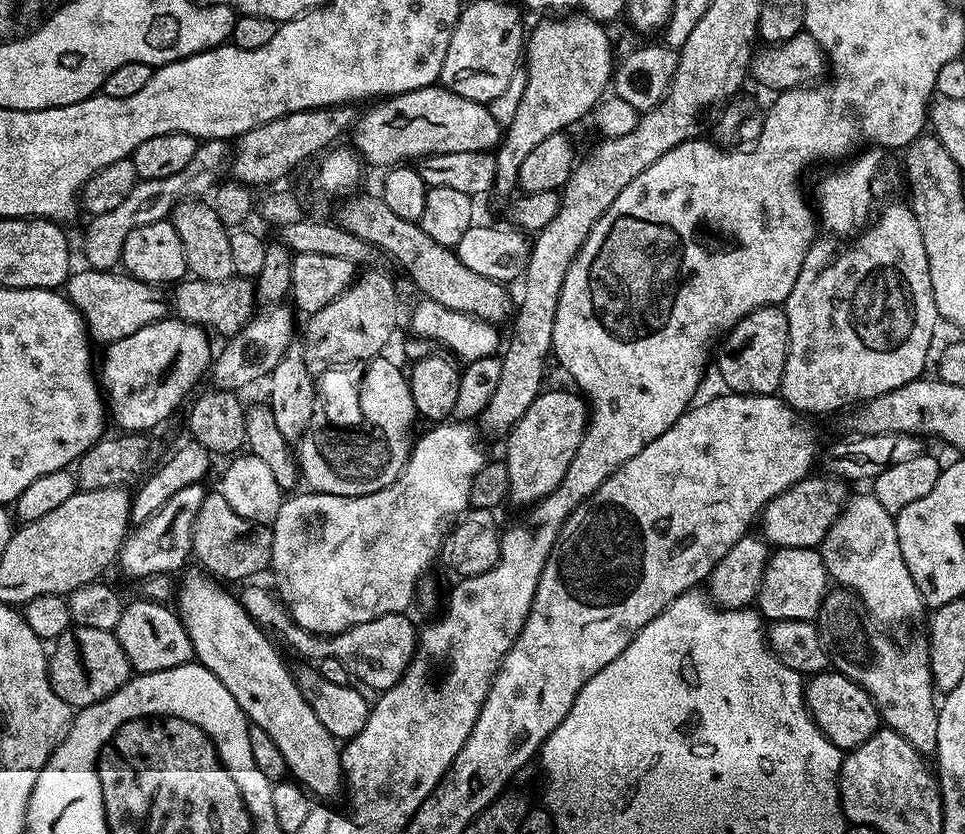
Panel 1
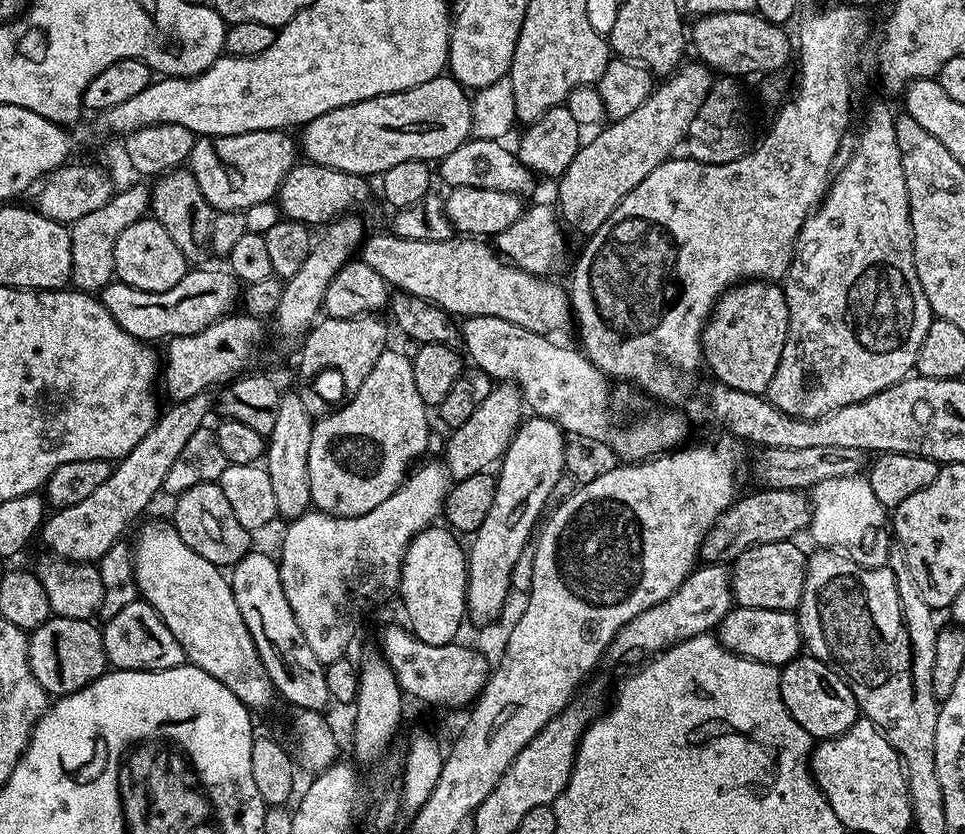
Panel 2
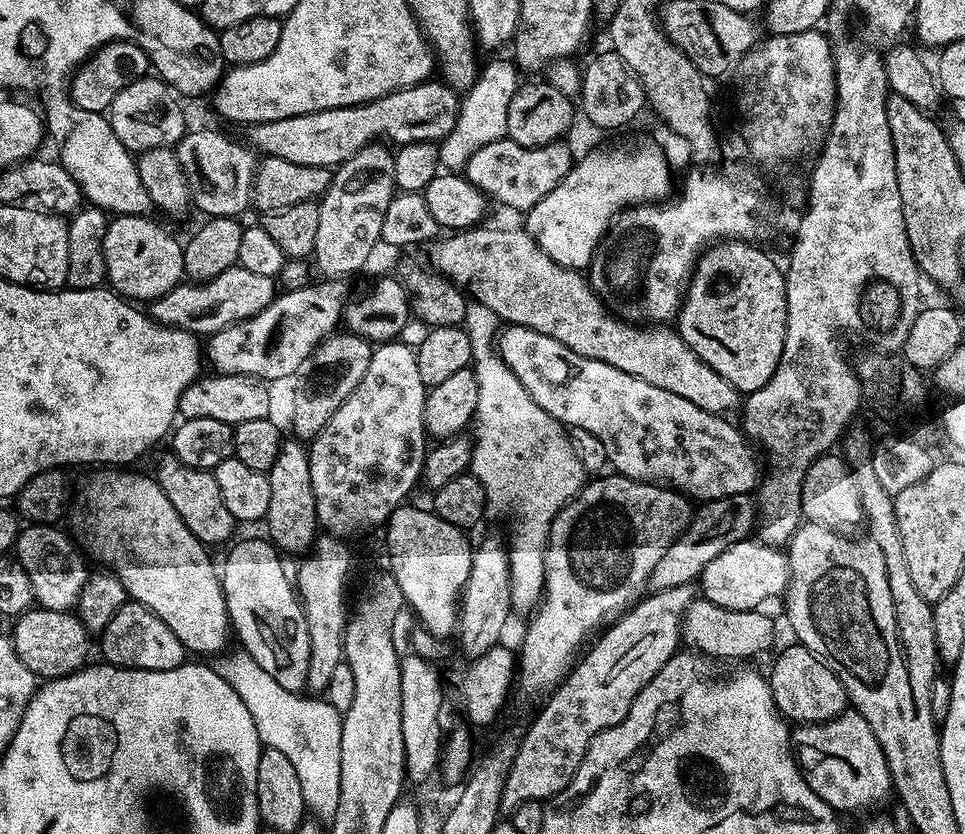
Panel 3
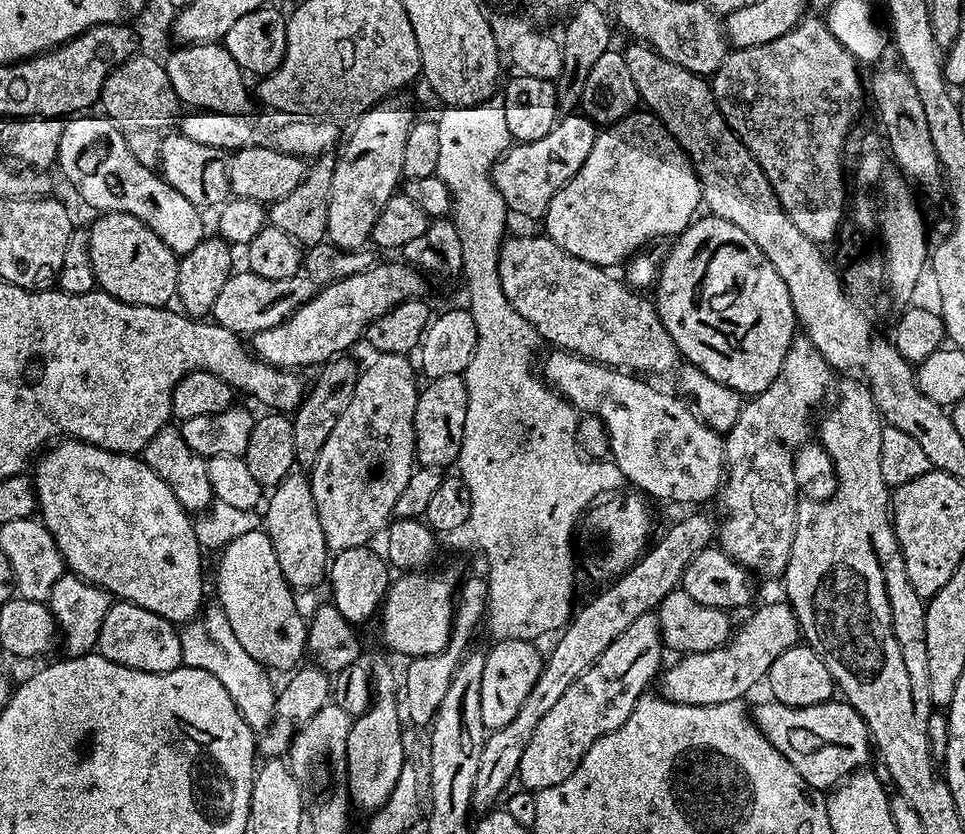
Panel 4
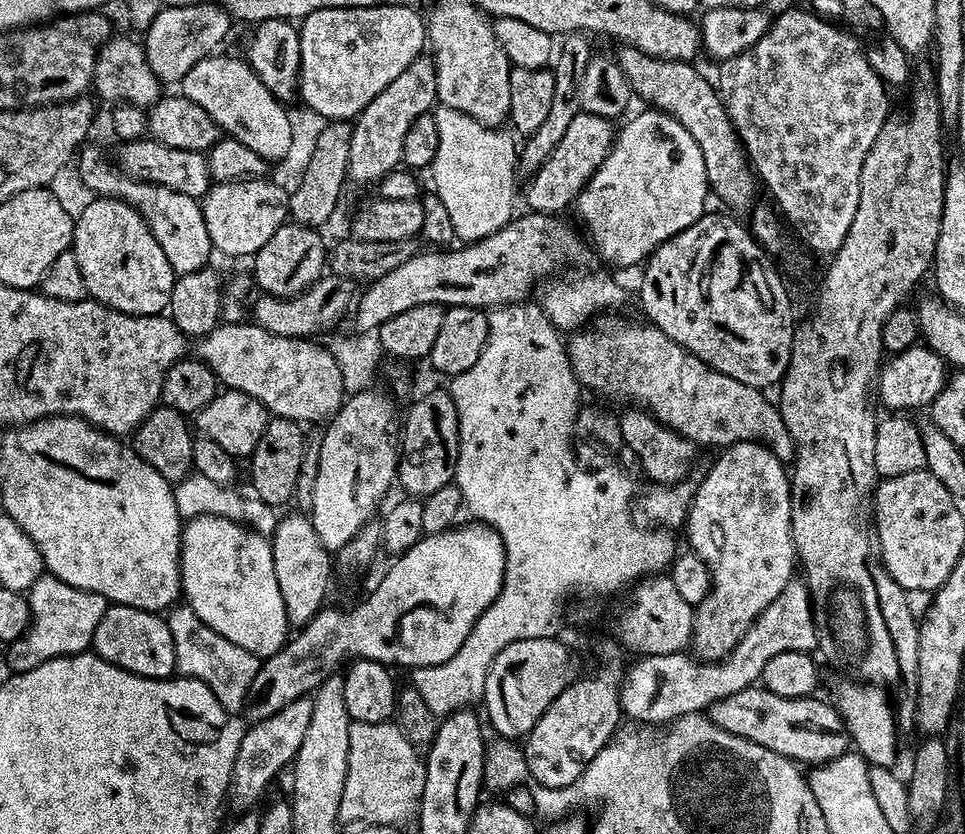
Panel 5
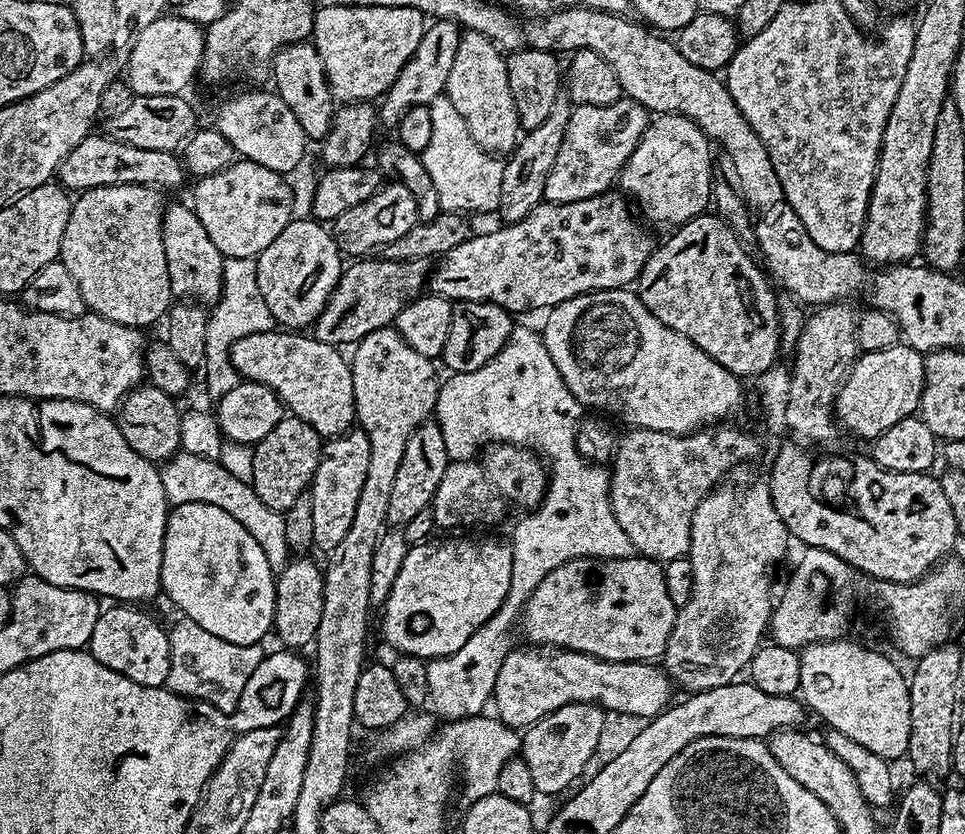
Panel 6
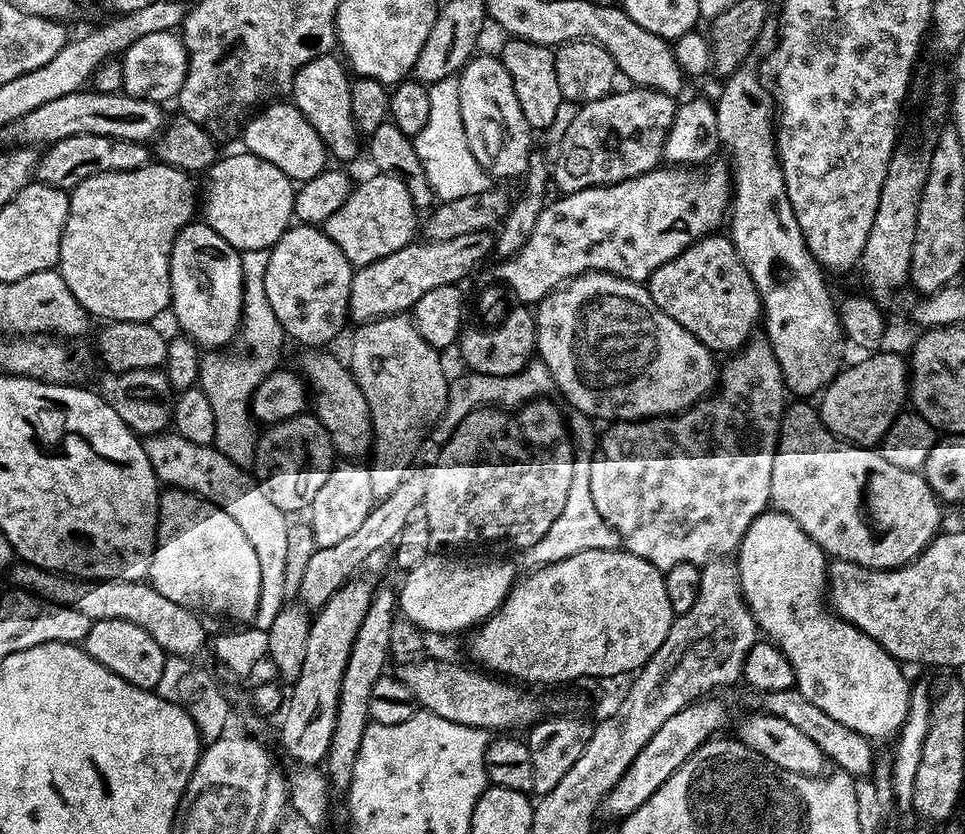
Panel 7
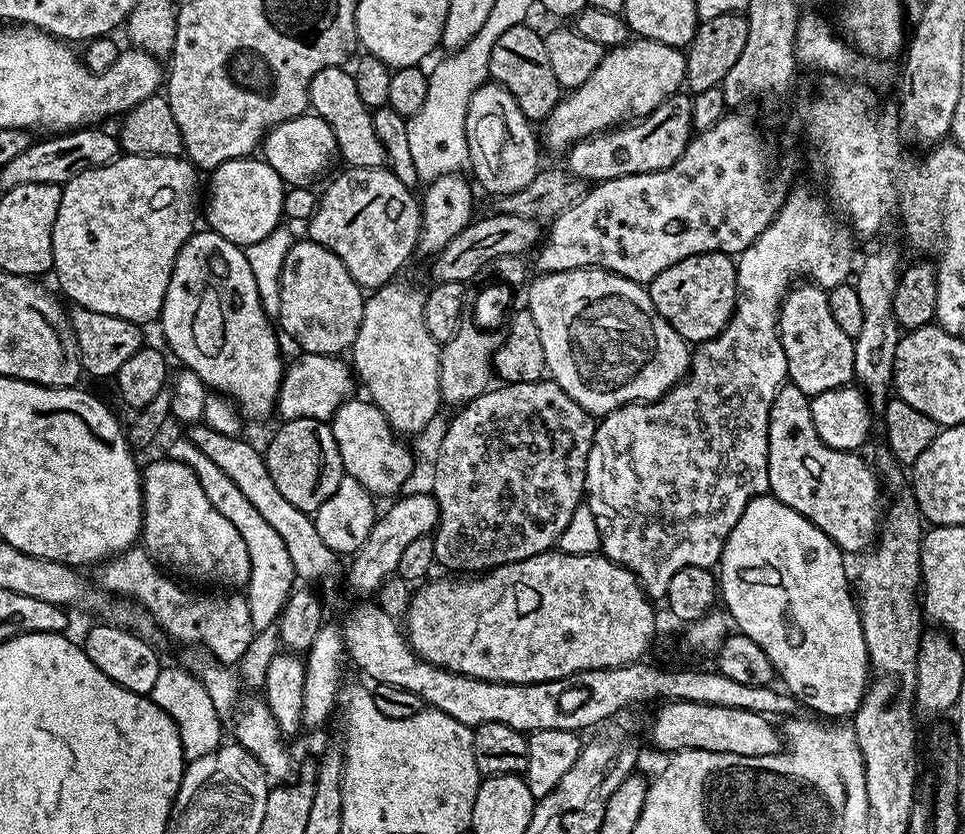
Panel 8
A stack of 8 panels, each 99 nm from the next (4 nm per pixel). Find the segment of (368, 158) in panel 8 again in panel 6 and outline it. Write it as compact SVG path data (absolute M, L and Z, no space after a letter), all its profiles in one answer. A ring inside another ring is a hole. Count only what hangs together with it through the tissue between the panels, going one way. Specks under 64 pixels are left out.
M311 42L288 44L276 53L272 59L271 83L276 95L290 106L294 118L298 118L298 126L302 126L305 137L309 141L323 141L324 135L330 130L332 119L338 107L338 101L332 95L332 87L328 85L328 75L322 66L322 58L316 53L316 45Z

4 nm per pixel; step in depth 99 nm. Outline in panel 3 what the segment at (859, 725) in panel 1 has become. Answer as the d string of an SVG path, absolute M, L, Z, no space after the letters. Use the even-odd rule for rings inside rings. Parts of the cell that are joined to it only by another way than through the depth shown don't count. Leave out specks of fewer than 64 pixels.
M792 642L789 648L777 654L772 664L772 673L767 673L766 679L776 703L776 711L793 725L821 724L833 720L849 707L848 695L842 682L838 682L836 675L799 642Z

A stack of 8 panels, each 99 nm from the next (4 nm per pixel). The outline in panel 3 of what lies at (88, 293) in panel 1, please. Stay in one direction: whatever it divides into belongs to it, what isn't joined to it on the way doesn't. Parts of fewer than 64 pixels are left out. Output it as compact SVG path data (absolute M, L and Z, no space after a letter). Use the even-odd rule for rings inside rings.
M239 266L224 269L212 280L204 283L181 282L174 290L151 301L150 315L159 324L171 328L181 328L193 334L211 334L231 324L242 322L246 318L254 318L278 295L278 284L266 274L254 274L254 270L246 270Z

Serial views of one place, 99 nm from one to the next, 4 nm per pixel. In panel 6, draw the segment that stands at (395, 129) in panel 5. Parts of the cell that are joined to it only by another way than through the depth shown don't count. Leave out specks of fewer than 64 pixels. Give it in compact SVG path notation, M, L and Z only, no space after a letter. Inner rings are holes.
M437 19L429 23L424 30L422 42L418 42L418 50L410 54L406 66L398 74L398 78L389 86L382 97L378 108L378 120L381 125L395 126L414 106L430 105L434 98L445 95L446 78L450 78L450 70L454 67L454 54L458 54L458 42L462 28L454 20Z

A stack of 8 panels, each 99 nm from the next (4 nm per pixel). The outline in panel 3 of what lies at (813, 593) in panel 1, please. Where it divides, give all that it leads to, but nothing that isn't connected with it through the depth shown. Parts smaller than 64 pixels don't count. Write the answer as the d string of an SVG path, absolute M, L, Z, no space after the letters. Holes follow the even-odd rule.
M745 538L734 542L718 558L713 558L707 563L706 568L702 570L698 581L698 588L702 591L703 599L714 602L714 606L722 606L726 610L756 610L767 600L783 597L788 591L788 579L790 578L790 566L788 565L787 551L775 548L769 544L764 544L759 538Z

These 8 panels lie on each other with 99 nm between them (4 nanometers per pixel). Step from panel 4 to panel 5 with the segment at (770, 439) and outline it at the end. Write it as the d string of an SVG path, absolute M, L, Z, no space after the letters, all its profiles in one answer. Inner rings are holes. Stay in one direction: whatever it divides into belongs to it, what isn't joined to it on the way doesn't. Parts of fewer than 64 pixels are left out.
M743 440L719 453L708 473L695 485L692 502L688 505L687 547L702 558L712 579L710 590L692 614L691 655L697 660L719 662L725 660L750 630L750 626L786 590L797 571L798 557L792 541L792 485L785 461L779 460L766 444Z

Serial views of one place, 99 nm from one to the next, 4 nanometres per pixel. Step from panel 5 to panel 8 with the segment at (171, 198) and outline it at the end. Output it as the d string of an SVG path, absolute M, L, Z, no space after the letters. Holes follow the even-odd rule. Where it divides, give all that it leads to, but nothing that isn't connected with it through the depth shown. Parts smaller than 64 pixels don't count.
M193 231L176 256L170 286L158 317L158 325L168 343L167 351L173 357L176 355L183 367L194 370L209 390L227 396L245 417L273 415L286 367L286 360L280 357L281 337L275 327L272 329L268 325L270 317L264 313L258 298L258 282L254 282L254 270L250 270L250 262L246 262L244 248L231 244L214 231L200 231Z

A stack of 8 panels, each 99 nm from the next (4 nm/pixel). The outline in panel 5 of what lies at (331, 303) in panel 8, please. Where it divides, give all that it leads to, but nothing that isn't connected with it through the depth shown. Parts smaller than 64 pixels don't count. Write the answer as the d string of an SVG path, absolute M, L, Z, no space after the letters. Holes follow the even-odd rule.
M295 222L281 225L251 261L255 287L257 284L261 293L285 298L297 296L311 288L326 272L326 244L324 248L324 240L320 235L317 229L304 228Z

